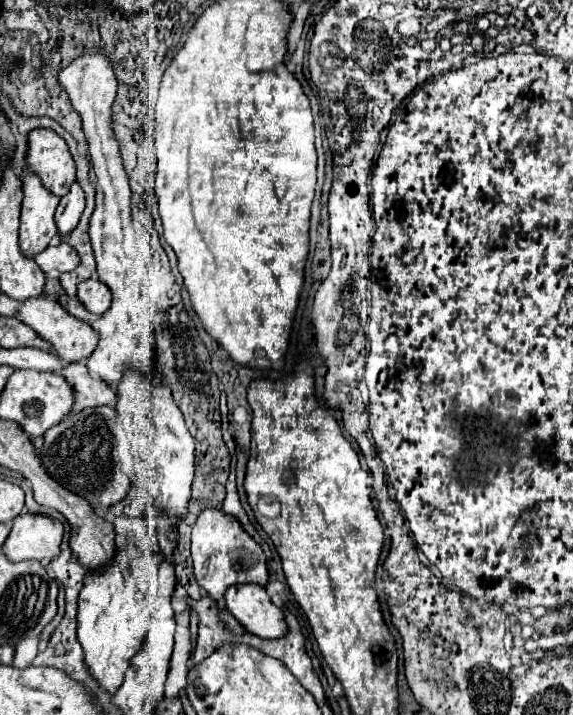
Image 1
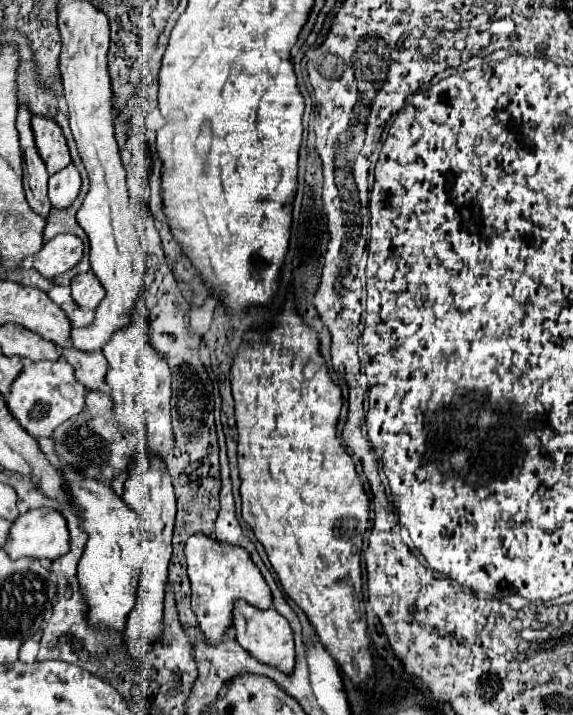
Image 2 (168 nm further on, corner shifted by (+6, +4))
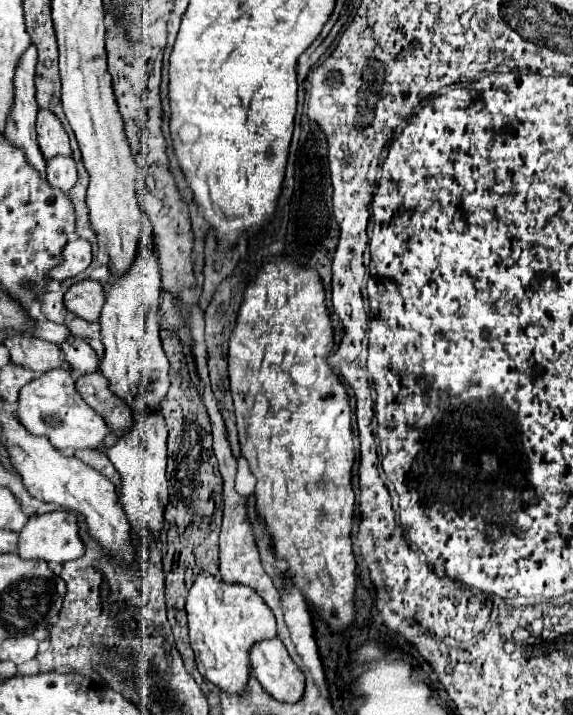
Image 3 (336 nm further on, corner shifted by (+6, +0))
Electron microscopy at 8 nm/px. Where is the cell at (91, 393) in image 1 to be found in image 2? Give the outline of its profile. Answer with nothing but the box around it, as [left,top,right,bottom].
[63,347,107,391]

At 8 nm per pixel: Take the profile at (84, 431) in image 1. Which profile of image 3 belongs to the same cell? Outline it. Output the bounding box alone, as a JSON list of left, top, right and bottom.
[77,373,133,449]

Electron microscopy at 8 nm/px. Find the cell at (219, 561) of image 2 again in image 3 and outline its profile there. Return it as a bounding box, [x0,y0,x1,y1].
[187,571,275,693]

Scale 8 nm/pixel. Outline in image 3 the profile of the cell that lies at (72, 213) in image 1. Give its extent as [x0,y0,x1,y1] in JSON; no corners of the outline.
[47,157,77,193]

